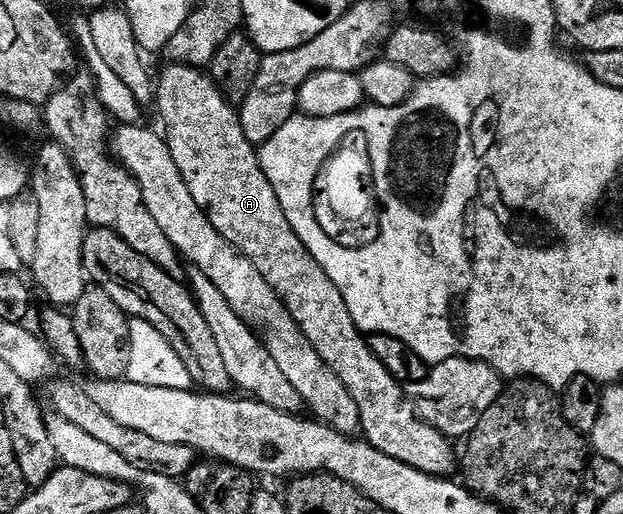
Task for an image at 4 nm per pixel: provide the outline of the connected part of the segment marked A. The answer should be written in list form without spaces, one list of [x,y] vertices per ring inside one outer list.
[[[169,64],[166,65],[166,67],[166,70],[161,74],[161,78],[159,74],[159,81],[155,86],[155,107],[157,106],[158,112],[161,113],[161,122],[165,125],[163,137],[169,144],[169,151],[175,160],[175,168],[179,168],[179,172],[183,176],[183,180],[191,192],[191,196],[195,196],[195,204],[199,204],[199,208],[202,212],[209,217],[209,223],[214,226],[215,229],[217,229],[220,234],[240,252],[240,254],[247,256],[247,260],[251,260],[251,264],[255,264],[255,268],[259,268],[259,272],[263,272],[267,284],[271,284],[271,288],[275,288],[275,292],[281,298],[281,303],[291,312],[295,324],[299,324],[303,336],[307,336],[307,340],[311,340],[311,348],[315,348],[315,352],[319,352],[319,356],[323,356],[323,364],[327,364],[327,368],[331,368],[331,372],[335,372],[335,376],[339,376],[339,380],[343,380],[343,388],[347,388],[347,392],[351,392],[351,400],[355,400],[355,408],[359,408],[359,420],[361,421],[360,433],[363,435],[364,441],[370,442],[379,452],[383,452],[387,456],[391,456],[395,460],[399,460],[403,464],[407,464],[419,472],[430,474],[432,478],[452,475],[452,470],[456,471],[459,466],[458,455],[456,453],[453,455],[454,443],[446,438],[444,434],[440,434],[434,426],[427,424],[423,419],[418,418],[412,406],[403,401],[402,387],[395,380],[395,376],[391,376],[391,372],[387,372],[387,368],[383,368],[383,364],[379,364],[379,360],[371,352],[368,341],[363,337],[360,328],[355,324],[355,320],[351,320],[351,312],[347,308],[347,304],[343,300],[339,288],[335,288],[331,276],[327,276],[327,272],[323,272],[323,268],[319,268],[315,256],[311,256],[311,252],[307,252],[303,240],[299,240],[299,236],[291,228],[287,216],[284,211],[281,210],[279,196],[275,196],[275,188],[267,180],[267,176],[263,172],[258,147],[250,143],[247,136],[244,135],[238,107],[222,94],[220,88],[213,83],[212,77],[210,77],[204,69],[196,66],[183,66],[180,64]]]

